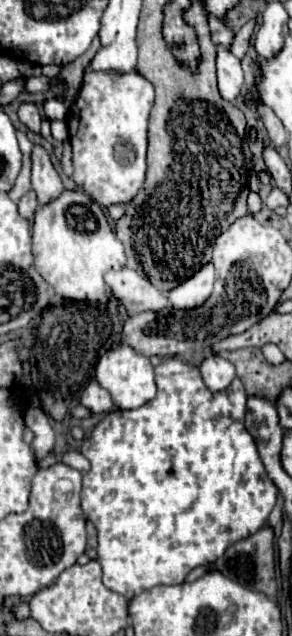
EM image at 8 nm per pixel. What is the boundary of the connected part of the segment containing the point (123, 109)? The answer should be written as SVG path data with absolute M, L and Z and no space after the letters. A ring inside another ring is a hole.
M134 69L130 73L86 73L78 99L68 111L72 167L78 187L98 205L126 205L144 185L148 113L154 87Z

